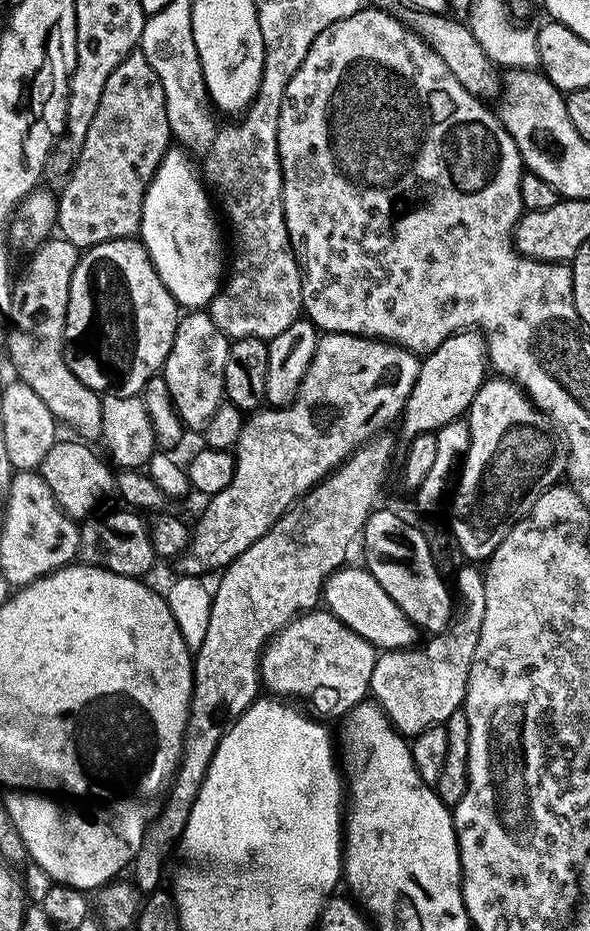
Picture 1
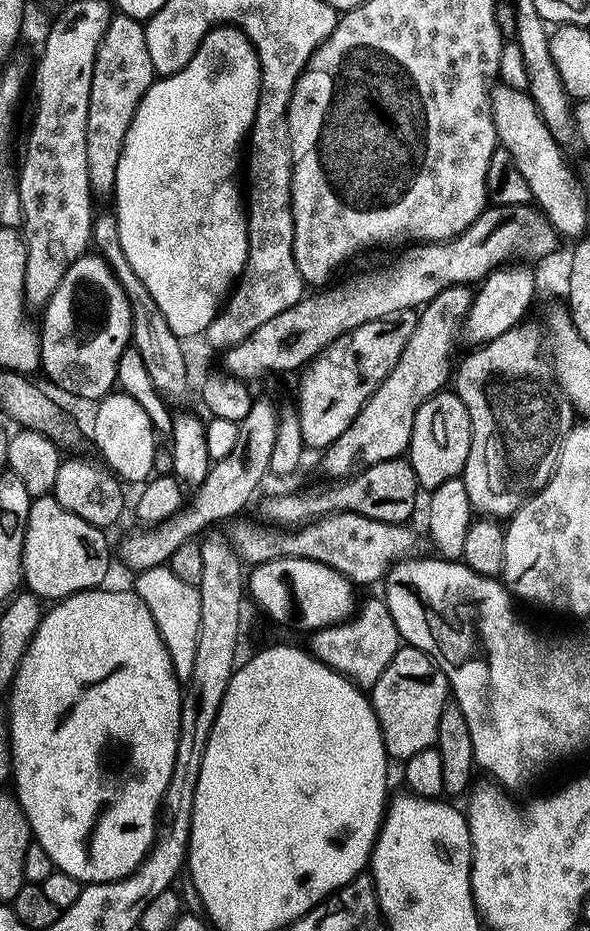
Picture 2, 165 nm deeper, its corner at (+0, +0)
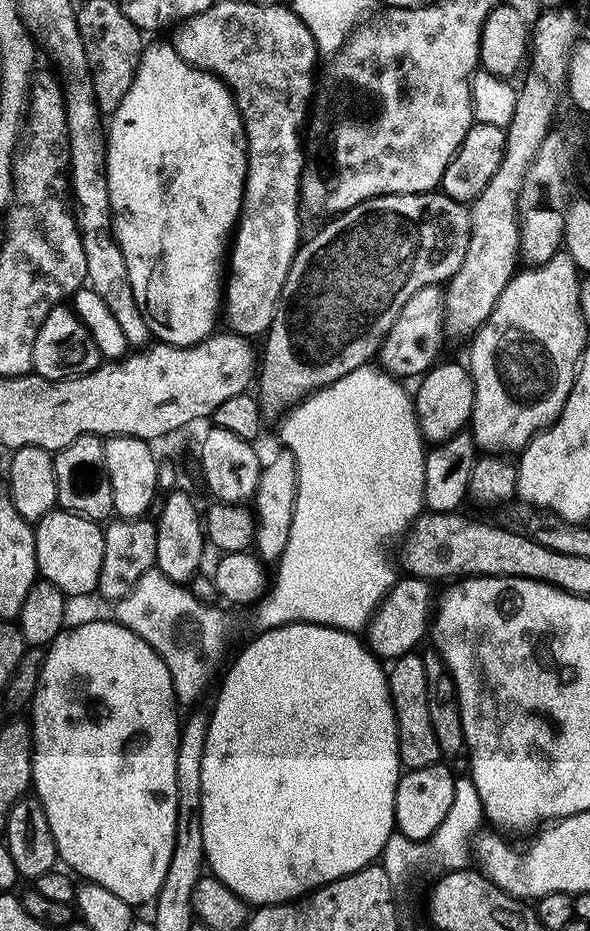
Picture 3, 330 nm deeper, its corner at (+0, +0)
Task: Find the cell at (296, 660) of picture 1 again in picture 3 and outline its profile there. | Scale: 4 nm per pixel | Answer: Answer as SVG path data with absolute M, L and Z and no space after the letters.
M405 575L397 579L384 600L376 608L366 625L366 643L368 649L384 662L391 662L399 656L405 656L413 651L420 639L427 637L430 632L430 613L434 608L433 585L429 581L416 576Z

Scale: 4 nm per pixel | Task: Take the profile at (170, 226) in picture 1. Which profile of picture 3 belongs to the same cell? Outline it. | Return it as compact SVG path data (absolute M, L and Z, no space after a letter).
M149 41L139 59L138 70L130 90L126 90L126 98L122 98L122 106L111 113L106 124L108 138L108 189L110 190L110 206L112 207L112 226L116 230L116 240L120 243L122 254L126 258L126 270L130 274L130 286L134 290L134 298L138 302L138 310L148 323L153 337L166 344L176 344L185 348L197 344L213 335L216 324L216 312L222 308L222 277L226 272L226 253L230 248L230 237L240 218L240 207L244 201L244 179L248 173L248 145L244 139L244 123L227 84L213 72L193 68L174 50L169 41Z

